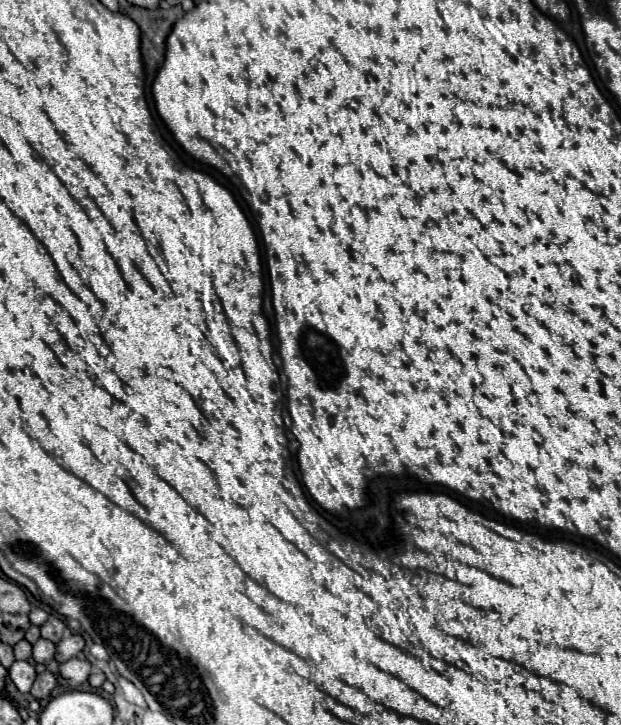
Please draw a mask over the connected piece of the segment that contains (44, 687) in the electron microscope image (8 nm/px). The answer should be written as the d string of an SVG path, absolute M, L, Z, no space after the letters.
M44 671L44 673L40 673L40 675L36 677L30 693L32 693L34 699L44 699L44 697L50 695L50 691L52 691L54 687L56 687L56 675Z

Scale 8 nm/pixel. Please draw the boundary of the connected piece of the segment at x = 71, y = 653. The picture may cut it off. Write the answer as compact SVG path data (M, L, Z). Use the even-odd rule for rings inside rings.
M70 635L56 645L56 661L66 663L84 649L84 639L80 635Z

